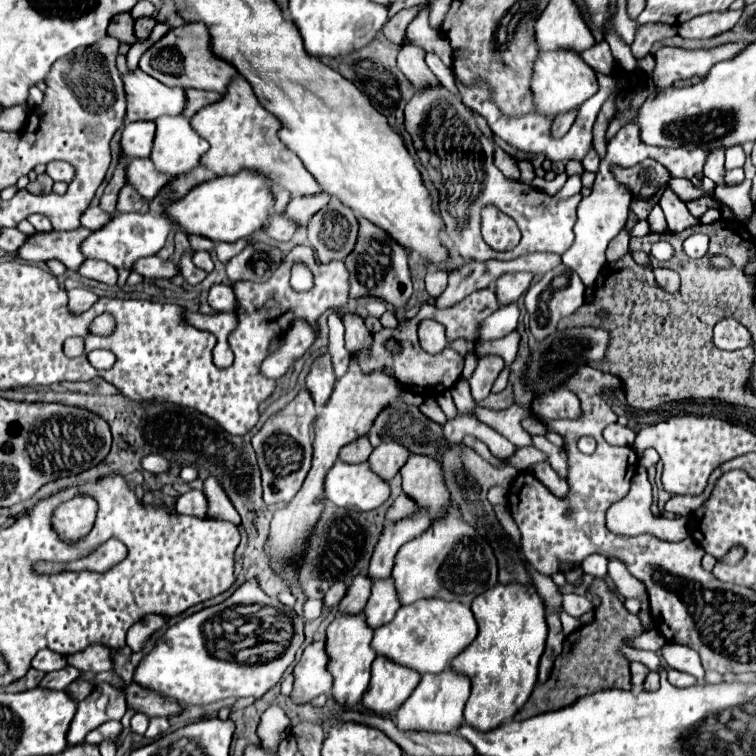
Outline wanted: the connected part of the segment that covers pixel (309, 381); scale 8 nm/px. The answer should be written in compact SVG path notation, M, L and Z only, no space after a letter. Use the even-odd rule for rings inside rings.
M324 354L312 364L312 370L306 378L306 388L316 406L324 406L328 402L328 398L334 390L334 382L336 382L336 378L332 372L330 354Z

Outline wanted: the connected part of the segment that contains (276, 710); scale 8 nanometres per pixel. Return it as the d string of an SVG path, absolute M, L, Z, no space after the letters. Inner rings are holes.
M272 704L264 714L262 714L262 720L260 720L260 726L258 726L258 736L260 736L260 744L266 748L266 750L276 750L278 744L290 734L292 730L292 724L290 724L290 718L284 714L284 710L276 704Z

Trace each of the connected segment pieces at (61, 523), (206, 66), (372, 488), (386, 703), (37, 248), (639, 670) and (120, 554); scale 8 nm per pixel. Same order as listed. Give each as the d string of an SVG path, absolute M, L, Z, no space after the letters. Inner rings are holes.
M74 496L72 500L60 504L54 510L52 526L60 538L68 539L69 543L75 543L89 533L89 527L93 527L97 509L94 498Z
M186 22L178 28L170 28L170 32L152 44L140 58L140 68L162 84L180 86L180 88L198 88L198 90L214 90L226 94L230 80L238 74L232 64L212 54L212 44L208 36L208 26L204 22Z
M338 460L326 474L326 498L336 506L368 512L382 506L388 496L388 482L376 476L368 462L346 464Z
M376 656L372 664L372 680L362 696L362 704L376 714L390 714L414 692L418 682L420 676L416 670L384 656Z
M78 228L76 232L44 232L32 236L24 248L20 248L18 256L26 262L38 260L60 260L68 270L78 270L86 256L80 252L80 244L92 234L88 228Z
M632 664L630 666L630 672L632 672L632 690L638 692L642 690L642 684L644 684L644 678L648 676L648 668L644 668L644 664Z
M108 540L106 544L100 544L92 554L76 558L68 564L62 564L62 570L92 570L92 572L106 572L118 562L126 558L128 550L120 540Z

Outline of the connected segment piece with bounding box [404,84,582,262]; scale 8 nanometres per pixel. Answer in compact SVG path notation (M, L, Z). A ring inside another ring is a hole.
M442 84L416 90L412 100L406 104L404 126L412 136L414 148L434 186L440 190L440 216L460 256L470 256L478 262L514 260L528 252L564 254L572 246L576 206L582 200L580 194L558 200L528 184L504 178L504 174L494 166L494 142L482 134L474 114ZM486 204L494 204L518 224L522 240L514 250L492 252L492 248L484 244L480 236L480 210Z

